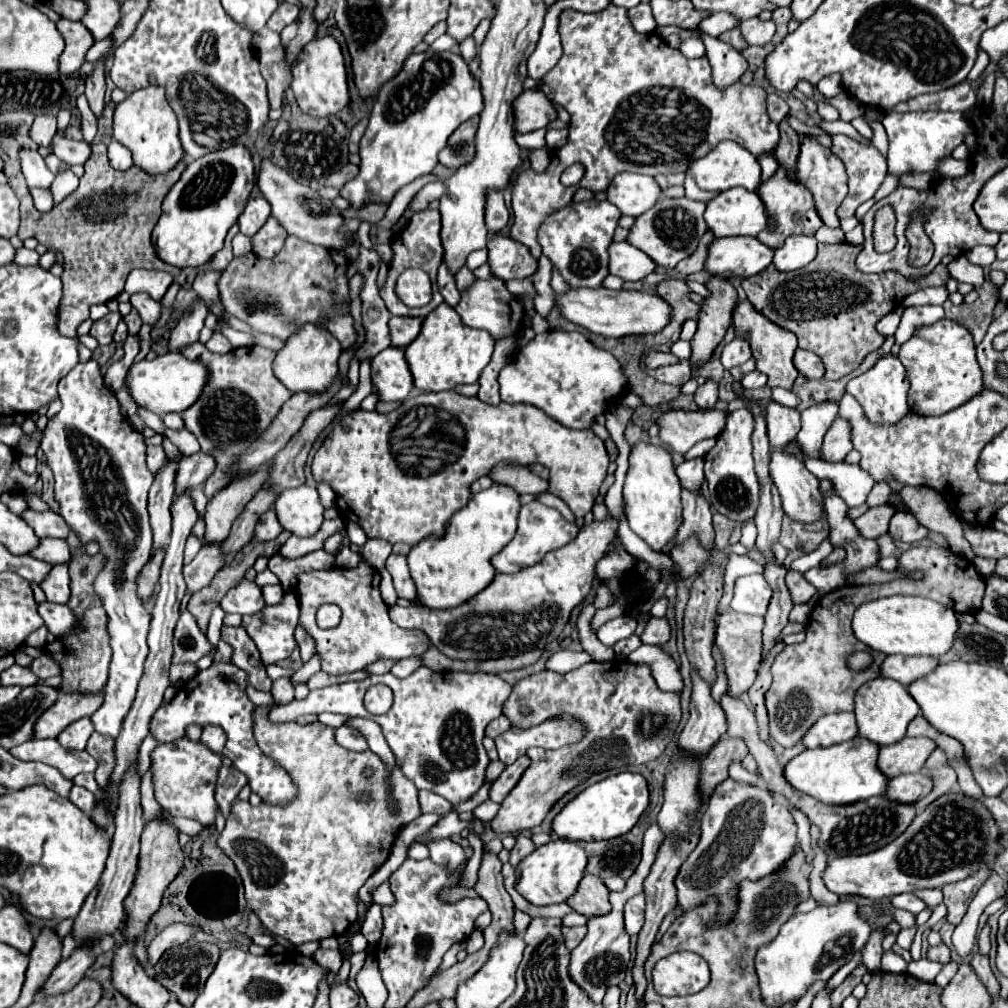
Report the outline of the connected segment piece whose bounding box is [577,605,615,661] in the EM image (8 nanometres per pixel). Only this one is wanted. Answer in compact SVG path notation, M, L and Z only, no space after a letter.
M587 605L583 607L581 615L579 615L579 621L577 621L577 631L579 631L579 641L581 641L581 647L583 651L587 651L595 661L609 661L615 657L615 651L607 645L603 645L599 639L597 639L597 633L593 631L591 627L591 619L595 615L595 607L593 605Z

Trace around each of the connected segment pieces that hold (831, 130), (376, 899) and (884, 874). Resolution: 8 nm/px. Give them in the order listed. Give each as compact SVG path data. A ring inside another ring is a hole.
M841 119L833 122L827 122L822 120L822 122L820 123L820 127L831 136L836 134L845 134L848 137L859 141L859 143L862 142L864 145L870 143L870 140L861 136L851 125L851 123L842 121Z
M385 881L385 883L381 883L381 885L377 885L375 889L373 889L373 893L371 893L371 901L373 903L377 903L377 905L391 905L391 903L395 903L395 895L391 893L391 887L389 887L389 881Z
M949 793L917 813L907 831L889 845L867 855L847 855L827 861L821 879L825 887L837 895L859 895L869 899L893 897L929 887L941 889L945 883L955 883L973 875L981 865L991 865L997 853L997 835L999 829L981 801L969 799L963 793Z

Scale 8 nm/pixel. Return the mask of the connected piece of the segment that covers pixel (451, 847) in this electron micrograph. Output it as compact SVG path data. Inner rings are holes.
M425 839L423 843L429 849L431 861L447 865L449 869L459 867L463 863L463 859L465 859L463 847L457 845L457 843L453 843L451 839Z

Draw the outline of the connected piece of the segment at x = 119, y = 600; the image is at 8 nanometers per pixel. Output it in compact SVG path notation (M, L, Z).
M97 361L79 363L67 377L63 377L63 381L59 383L59 399L63 403L63 409L47 423L41 449L55 475L55 501L59 503L59 515L63 515L63 519L71 525L71 529L83 543L99 541L101 553L107 557L107 565L95 581L95 593L103 599L103 607L109 615L107 627L111 637L113 661L105 685L105 701L91 715L91 721L97 733L115 739L115 735L119 735L119 727L123 725L123 715L127 715L131 703L135 701L137 683L143 675L143 663L147 659L147 631L151 615L137 597L135 577L151 555L147 493L153 483L153 473L145 465L145 443L141 433L129 423L125 415L121 415L119 401L115 399L115 393L109 387L105 387L103 373Z

